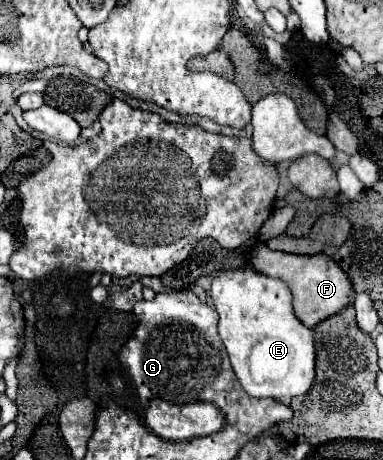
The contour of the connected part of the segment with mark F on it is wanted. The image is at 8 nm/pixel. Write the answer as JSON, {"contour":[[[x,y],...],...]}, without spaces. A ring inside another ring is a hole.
{"contour":[[[260,243],[252,249],[250,263],[256,271],[282,279],[290,285],[294,295],[294,313],[306,327],[316,327],[318,321],[326,321],[328,317],[344,311],[344,307],[350,307],[354,301],[352,281],[348,281],[348,275],[326,253],[292,255],[292,253],[272,251],[264,243]]]}

